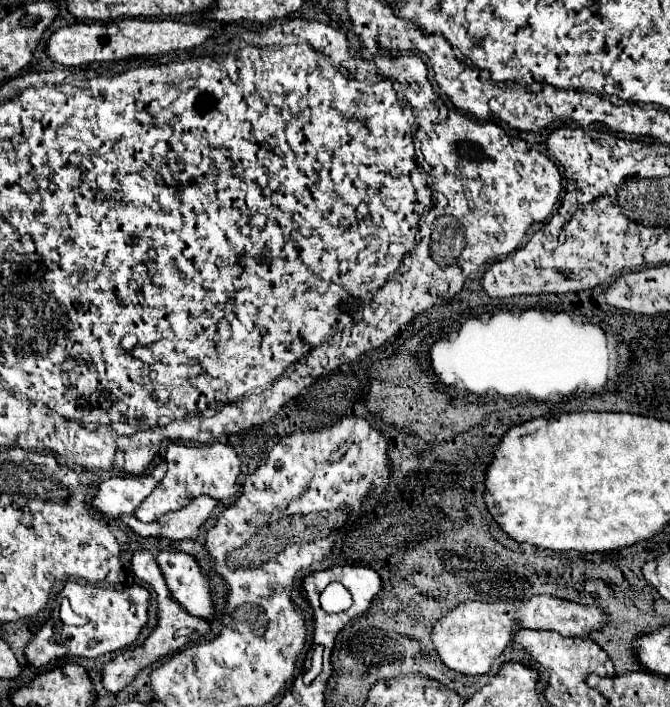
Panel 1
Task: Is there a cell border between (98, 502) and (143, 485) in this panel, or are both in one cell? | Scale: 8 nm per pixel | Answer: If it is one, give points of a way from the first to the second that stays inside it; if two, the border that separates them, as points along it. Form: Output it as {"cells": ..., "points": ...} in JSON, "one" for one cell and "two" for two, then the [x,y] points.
{"cells":"one","points":[[120,494]]}

